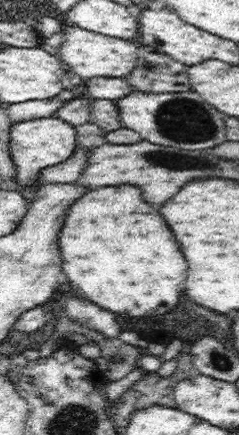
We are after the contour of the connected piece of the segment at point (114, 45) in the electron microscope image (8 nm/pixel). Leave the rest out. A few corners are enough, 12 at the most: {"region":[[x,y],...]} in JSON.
{"region":[[72,24],[61,60],[82,78],[125,77],[140,47]]}

